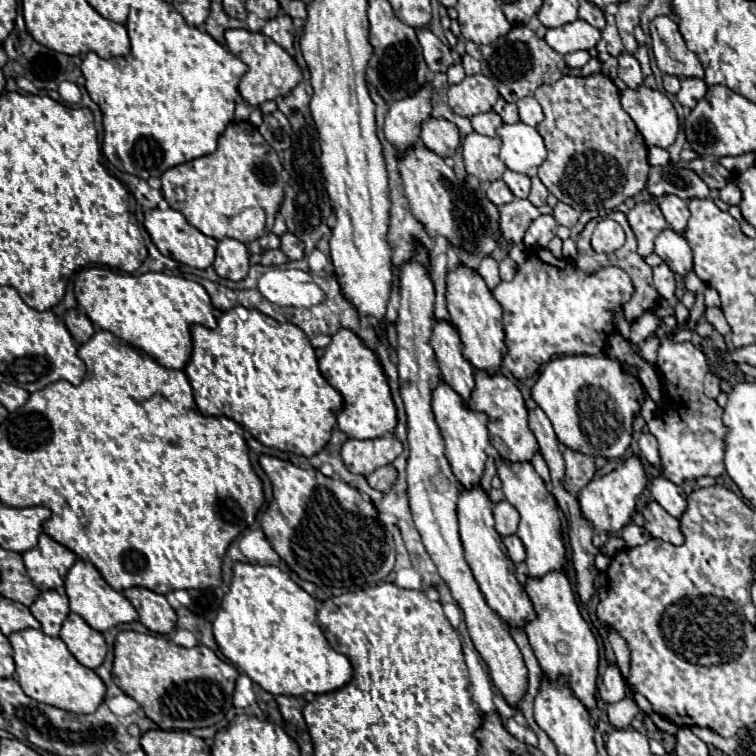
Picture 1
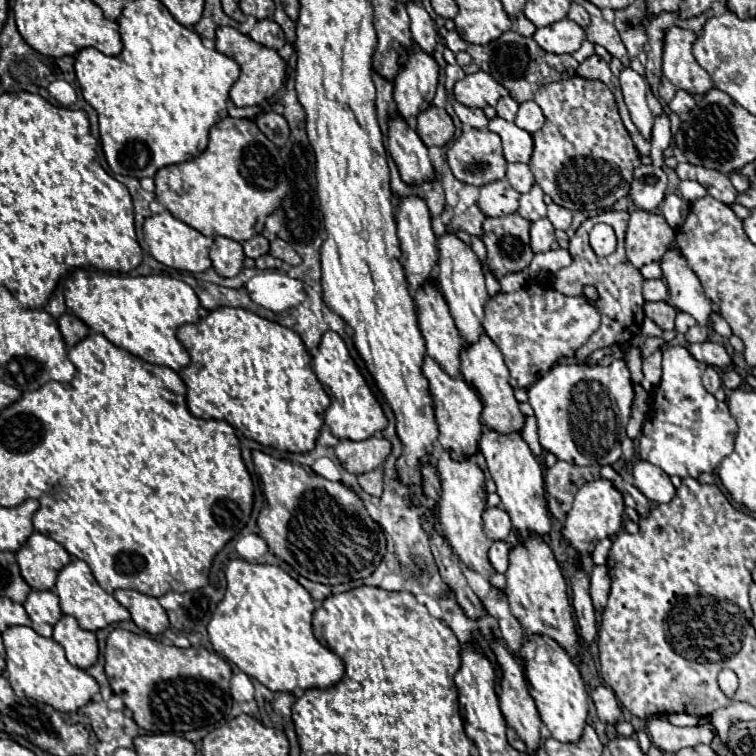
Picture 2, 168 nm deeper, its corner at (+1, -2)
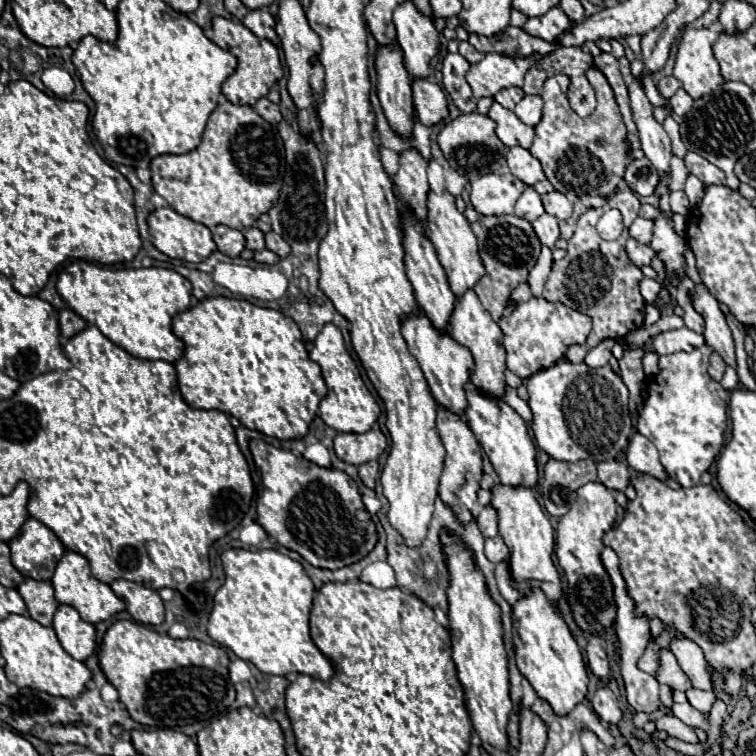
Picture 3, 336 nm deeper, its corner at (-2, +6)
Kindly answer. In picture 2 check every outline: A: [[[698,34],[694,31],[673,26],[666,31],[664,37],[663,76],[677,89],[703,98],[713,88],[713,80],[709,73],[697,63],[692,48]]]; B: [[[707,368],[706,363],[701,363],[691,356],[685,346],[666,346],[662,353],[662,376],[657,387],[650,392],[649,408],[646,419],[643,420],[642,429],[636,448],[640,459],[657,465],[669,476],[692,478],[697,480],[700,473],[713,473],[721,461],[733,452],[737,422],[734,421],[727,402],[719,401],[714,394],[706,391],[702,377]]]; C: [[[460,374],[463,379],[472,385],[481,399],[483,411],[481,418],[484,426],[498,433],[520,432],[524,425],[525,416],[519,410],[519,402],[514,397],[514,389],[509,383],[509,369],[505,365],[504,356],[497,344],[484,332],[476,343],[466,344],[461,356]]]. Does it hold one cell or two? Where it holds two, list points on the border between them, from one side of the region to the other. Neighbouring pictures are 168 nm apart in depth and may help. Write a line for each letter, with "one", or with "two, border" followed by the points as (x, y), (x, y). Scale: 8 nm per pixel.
A: one
B: one
C: one

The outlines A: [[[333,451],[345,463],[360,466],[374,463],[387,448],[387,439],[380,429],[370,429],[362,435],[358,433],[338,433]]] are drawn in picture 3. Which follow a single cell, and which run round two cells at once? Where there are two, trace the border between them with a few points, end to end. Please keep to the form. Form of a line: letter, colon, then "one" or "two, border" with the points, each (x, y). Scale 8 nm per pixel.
A: one

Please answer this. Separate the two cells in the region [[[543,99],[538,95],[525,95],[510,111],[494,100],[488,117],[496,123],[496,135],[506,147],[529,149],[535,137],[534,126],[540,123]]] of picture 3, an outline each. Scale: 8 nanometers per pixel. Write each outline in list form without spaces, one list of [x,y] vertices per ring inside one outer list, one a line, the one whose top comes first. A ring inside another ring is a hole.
[[[525,95],[513,109],[520,121],[534,127],[540,123],[543,114],[543,99],[538,95]]]
[[[494,100],[488,117],[496,123],[496,135],[506,147],[529,149],[535,137],[535,129],[520,121],[514,110],[510,111]]]

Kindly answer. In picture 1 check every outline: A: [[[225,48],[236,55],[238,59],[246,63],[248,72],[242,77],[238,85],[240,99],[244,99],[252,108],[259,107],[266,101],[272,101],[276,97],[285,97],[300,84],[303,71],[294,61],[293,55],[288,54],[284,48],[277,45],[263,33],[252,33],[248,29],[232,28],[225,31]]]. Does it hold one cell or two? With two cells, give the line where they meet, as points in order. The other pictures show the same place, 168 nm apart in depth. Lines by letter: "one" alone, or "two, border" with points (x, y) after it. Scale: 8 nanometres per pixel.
A: one

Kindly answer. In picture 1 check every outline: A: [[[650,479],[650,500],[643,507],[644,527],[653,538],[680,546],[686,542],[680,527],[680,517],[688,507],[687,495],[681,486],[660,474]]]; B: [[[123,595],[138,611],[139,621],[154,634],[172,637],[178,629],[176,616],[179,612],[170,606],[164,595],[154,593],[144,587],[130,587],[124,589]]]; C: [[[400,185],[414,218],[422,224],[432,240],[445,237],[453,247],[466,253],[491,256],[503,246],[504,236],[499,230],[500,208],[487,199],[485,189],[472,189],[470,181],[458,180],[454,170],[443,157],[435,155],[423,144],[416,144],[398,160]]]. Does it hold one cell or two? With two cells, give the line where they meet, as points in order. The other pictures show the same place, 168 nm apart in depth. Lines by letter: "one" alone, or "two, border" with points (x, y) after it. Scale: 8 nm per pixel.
A: two, border (650, 499), (654, 499), (670, 514), (679, 519)
B: one
C: one

